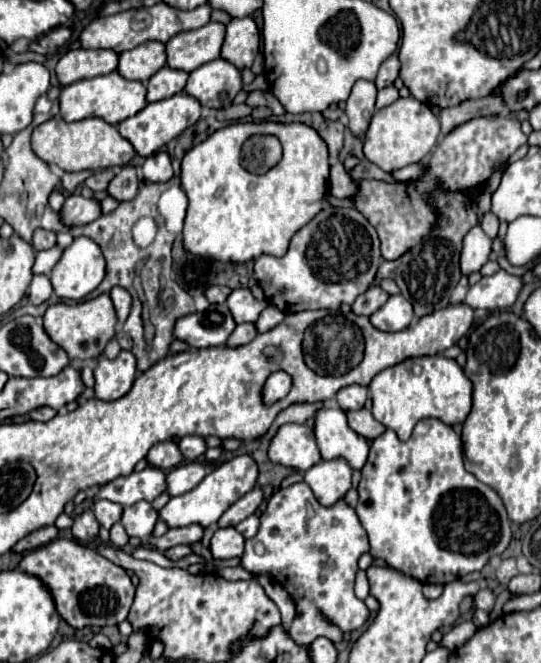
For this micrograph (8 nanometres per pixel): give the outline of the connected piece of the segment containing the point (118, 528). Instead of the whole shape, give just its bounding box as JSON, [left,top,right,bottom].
[111,523,129,549]

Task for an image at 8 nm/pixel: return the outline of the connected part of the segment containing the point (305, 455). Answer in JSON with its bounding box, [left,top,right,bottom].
[269,423,323,473]

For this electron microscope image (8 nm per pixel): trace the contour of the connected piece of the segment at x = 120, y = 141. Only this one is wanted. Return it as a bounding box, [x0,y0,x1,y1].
[31,117,135,171]

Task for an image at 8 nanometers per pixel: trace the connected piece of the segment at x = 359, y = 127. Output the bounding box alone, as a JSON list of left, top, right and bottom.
[347,79,377,137]

